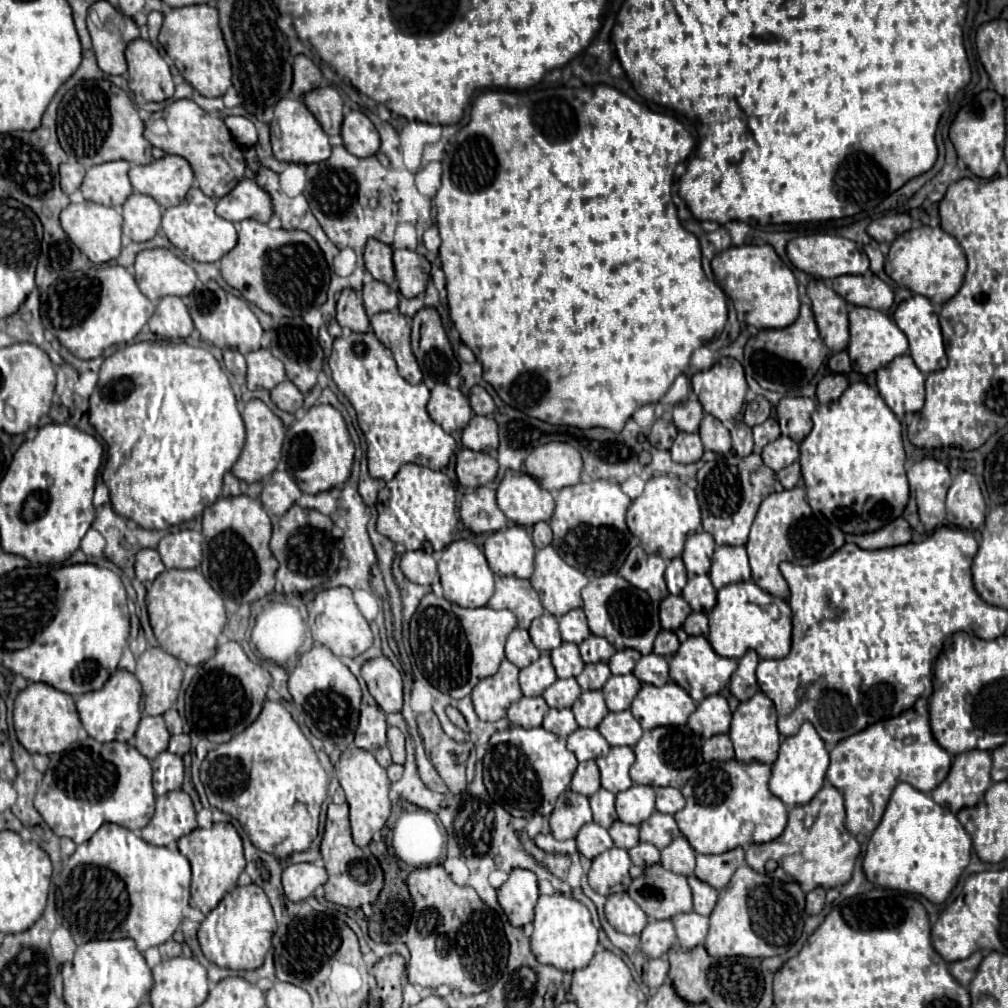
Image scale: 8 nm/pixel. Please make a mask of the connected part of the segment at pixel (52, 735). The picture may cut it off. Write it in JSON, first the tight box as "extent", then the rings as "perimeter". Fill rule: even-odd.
{"extent":[14,683,80,755],"perimeter":[[[28,683],[14,701],[14,729],[18,741],[28,753],[52,755],[68,749],[78,739],[80,731],[80,719],[72,695],[56,691],[46,683]]]}

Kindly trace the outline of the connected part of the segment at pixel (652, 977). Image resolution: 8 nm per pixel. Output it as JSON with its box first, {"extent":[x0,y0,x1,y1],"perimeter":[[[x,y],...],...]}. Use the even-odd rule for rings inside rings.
{"extent":[644,959,666,985],"perimeter":[[[654,959],[648,961],[644,965],[644,981],[652,983],[652,985],[660,985],[666,977],[666,963],[662,959]]]}

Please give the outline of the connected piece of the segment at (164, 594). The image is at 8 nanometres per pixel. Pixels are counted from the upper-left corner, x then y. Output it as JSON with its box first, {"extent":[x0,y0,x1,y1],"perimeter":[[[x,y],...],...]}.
{"extent":[146,569,226,665],"perimeter":[[[166,569],[156,577],[150,591],[146,593],[146,605],[150,615],[150,625],[154,629],[156,641],[160,649],[166,653],[182,659],[186,665],[200,665],[208,661],[214,655],[216,639],[224,629],[226,613],[224,613],[224,601],[222,597],[210,587],[210,583],[204,579],[204,575],[198,569]]]}

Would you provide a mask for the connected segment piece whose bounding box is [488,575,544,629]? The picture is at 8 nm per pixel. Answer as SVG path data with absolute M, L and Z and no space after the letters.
M495 576L495 591L492 599L488 601L488 607L492 609L510 609L518 625L528 629L530 623L544 613L544 607L540 605L538 593L530 585L528 579L518 579L518 577Z

